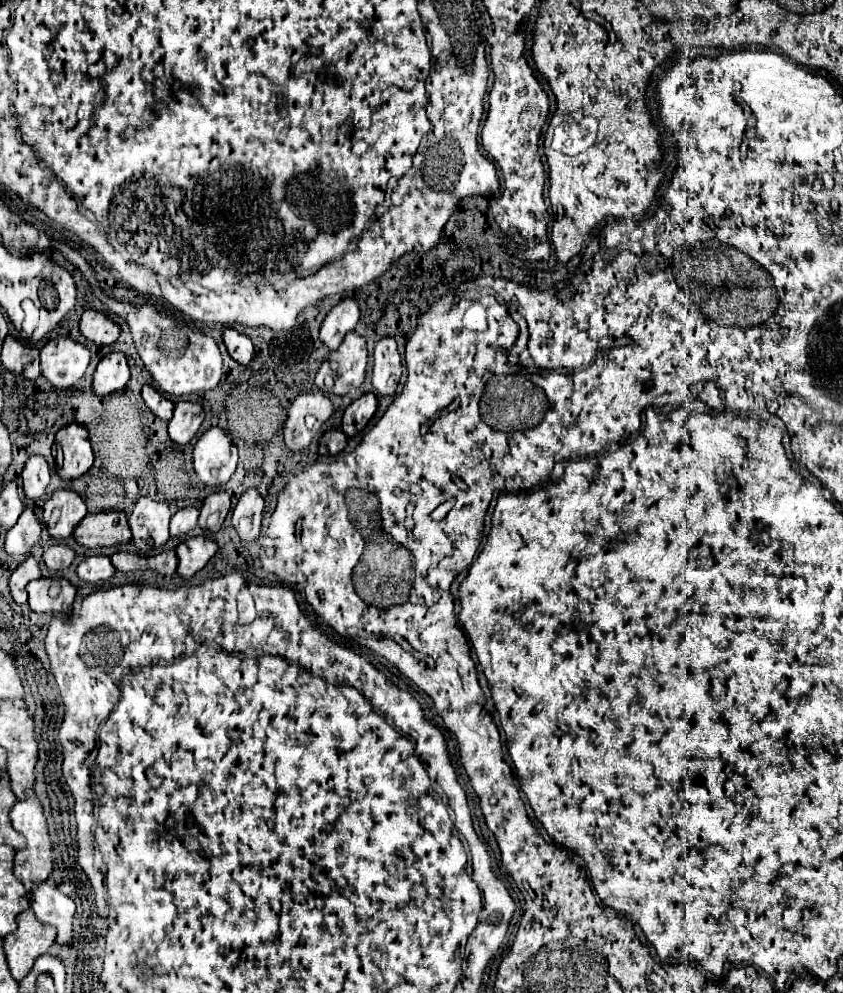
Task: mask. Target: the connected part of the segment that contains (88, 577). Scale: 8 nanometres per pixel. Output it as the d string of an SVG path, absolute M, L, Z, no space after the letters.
M93 555L87 557L83 563L79 563L77 567L77 575L79 579L87 581L87 583L97 583L97 581L107 581L109 577L113 577L115 569L109 561L109 557L105 555Z

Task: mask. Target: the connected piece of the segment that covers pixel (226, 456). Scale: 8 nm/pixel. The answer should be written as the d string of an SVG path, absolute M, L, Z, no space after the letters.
M211 427L199 437L193 449L193 461L199 481L217 487L227 483L235 473L237 447L223 429Z

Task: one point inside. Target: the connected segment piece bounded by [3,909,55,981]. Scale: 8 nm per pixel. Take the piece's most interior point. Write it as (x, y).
(31, 939)

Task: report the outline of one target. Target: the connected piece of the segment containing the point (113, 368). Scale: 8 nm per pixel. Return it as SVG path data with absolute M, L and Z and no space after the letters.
M109 353L101 359L93 377L93 395L105 397L123 389L129 381L129 367L123 353Z

